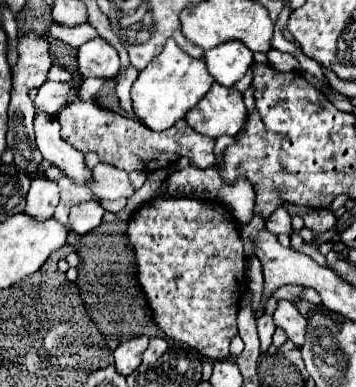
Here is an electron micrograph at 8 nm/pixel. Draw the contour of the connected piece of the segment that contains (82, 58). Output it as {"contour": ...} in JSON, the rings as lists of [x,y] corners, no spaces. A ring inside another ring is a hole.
{"contour":[[[94,37],[78,47],[78,69],[84,77],[116,77],[118,51],[104,37]]]}

